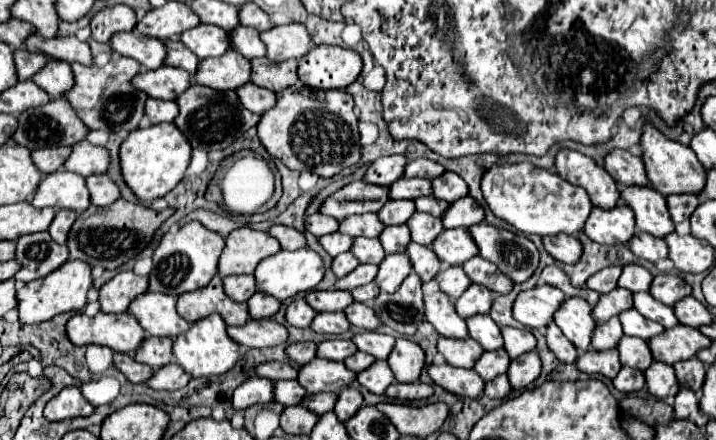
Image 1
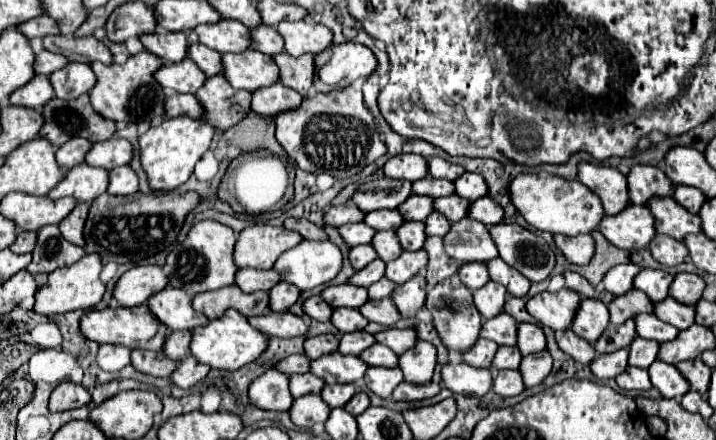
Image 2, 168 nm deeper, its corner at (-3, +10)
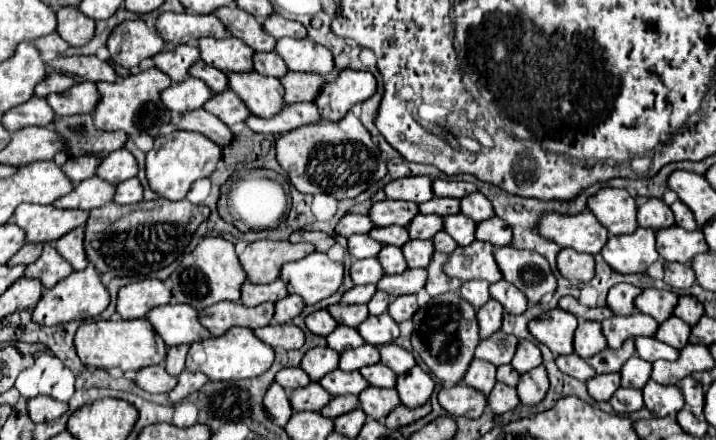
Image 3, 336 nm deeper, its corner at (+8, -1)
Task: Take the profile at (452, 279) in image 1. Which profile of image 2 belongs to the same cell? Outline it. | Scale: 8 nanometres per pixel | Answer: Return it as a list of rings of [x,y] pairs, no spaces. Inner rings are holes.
[[[468,263],[468,265],[462,265],[458,269],[458,277],[460,281],[468,287],[468,289],[480,289],[482,285],[486,285],[490,281],[490,275],[488,275],[488,269],[484,263]]]

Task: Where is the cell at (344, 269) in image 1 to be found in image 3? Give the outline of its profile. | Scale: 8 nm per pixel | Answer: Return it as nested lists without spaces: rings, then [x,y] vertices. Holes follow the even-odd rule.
[[[375,258],[355,260],[351,266],[351,278],[355,284],[377,284],[381,276],[385,276],[385,270],[381,270],[381,264]]]

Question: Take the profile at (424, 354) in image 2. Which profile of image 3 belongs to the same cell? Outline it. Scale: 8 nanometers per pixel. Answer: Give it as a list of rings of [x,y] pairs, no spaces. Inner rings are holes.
[[[419,366],[411,368],[405,376],[397,378],[397,392],[407,408],[417,408],[423,406],[435,390],[435,380],[423,372]]]

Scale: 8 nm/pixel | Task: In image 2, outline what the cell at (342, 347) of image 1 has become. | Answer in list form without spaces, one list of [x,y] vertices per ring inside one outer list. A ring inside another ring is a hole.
[[[354,331],[354,333],[340,335],[338,351],[344,355],[360,355],[364,349],[368,349],[374,343],[376,343],[374,335],[370,335],[366,331]]]

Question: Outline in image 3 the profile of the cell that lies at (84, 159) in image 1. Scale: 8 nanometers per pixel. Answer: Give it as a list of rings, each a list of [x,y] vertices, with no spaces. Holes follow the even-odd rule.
[[[119,148],[111,152],[107,158],[101,160],[97,168],[97,176],[111,182],[111,184],[121,184],[129,178],[135,178],[139,172],[135,156],[127,148]]]

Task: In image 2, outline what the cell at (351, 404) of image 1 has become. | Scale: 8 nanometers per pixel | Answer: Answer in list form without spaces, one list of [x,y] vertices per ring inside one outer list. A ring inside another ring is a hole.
[[[358,391],[350,401],[348,401],[348,405],[344,405],[344,409],[350,413],[350,415],[360,415],[366,407],[370,405],[370,399],[368,399],[368,395],[364,393],[364,391]]]

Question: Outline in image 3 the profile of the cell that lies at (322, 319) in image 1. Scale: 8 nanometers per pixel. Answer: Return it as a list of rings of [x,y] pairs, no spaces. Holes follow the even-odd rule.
[[[337,326],[329,336],[327,336],[327,344],[335,350],[335,352],[345,352],[349,348],[359,348],[363,342],[363,338],[359,336],[359,332],[355,328],[349,326]]]

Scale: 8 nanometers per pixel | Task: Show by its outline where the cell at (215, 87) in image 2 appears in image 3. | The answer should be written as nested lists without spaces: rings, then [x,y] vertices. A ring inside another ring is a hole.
[[[225,90],[221,94],[215,94],[205,104],[205,110],[215,114],[225,124],[229,124],[229,128],[233,128],[235,124],[243,124],[251,116],[249,108],[245,108],[245,102],[237,94],[233,94],[233,90]]]

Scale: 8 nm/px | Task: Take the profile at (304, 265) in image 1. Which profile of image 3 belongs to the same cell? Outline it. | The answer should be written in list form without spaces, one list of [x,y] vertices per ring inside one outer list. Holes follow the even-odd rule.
[[[313,252],[303,260],[285,264],[281,280],[287,284],[289,292],[299,294],[305,304],[317,304],[339,290],[343,274],[343,262],[333,262],[327,254]]]

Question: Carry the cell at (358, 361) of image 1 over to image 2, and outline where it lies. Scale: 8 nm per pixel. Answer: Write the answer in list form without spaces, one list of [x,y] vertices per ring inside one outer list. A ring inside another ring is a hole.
[[[374,343],[364,353],[360,353],[360,359],[366,361],[368,365],[380,365],[380,367],[396,367],[398,365],[398,355],[380,343]]]

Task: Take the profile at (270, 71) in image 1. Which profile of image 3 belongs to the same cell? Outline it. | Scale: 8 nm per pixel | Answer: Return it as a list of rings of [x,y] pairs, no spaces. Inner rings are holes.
[[[289,72],[281,78],[281,84],[285,88],[285,104],[297,104],[297,102],[315,102],[315,98],[321,94],[321,88],[331,80],[331,76],[317,76],[317,74],[301,74],[301,72]]]

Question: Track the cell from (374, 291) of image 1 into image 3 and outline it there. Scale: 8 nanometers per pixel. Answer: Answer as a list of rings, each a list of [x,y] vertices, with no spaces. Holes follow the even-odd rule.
[[[379,290],[379,292],[371,298],[371,302],[367,304],[367,306],[369,306],[369,314],[381,314],[381,312],[385,312],[387,306],[389,306],[389,300],[391,300],[391,296],[389,296],[387,292]]]

